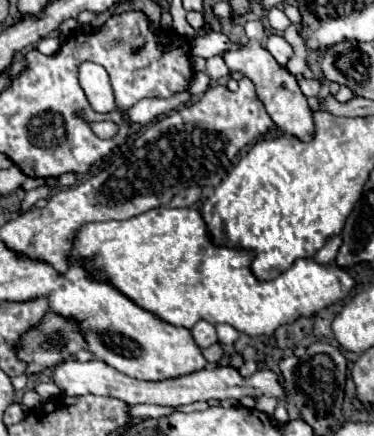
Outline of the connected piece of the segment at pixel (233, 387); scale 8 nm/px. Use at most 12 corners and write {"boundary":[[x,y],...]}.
{"boundary":[[105,361],[53,369],[69,397],[103,395],[127,405],[179,407],[193,401],[271,395],[273,371],[243,379],[229,365],[137,381]]}

